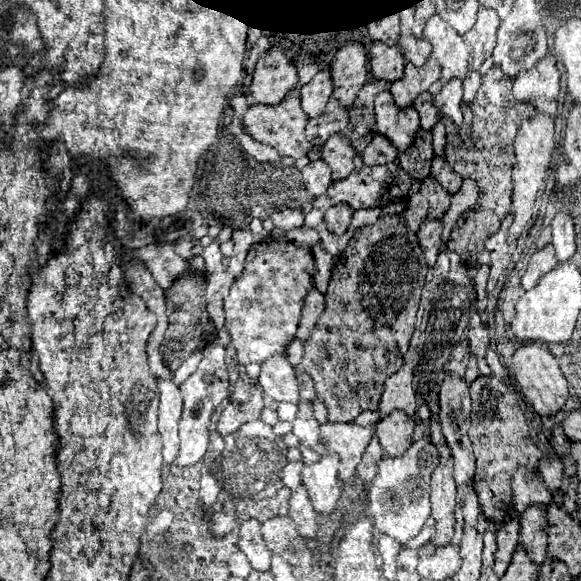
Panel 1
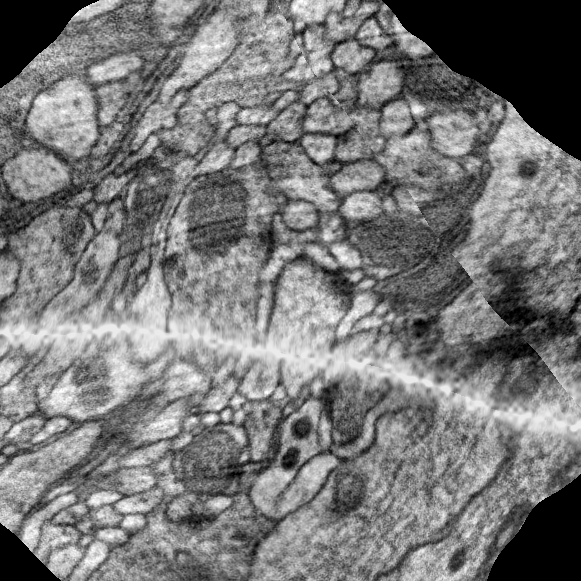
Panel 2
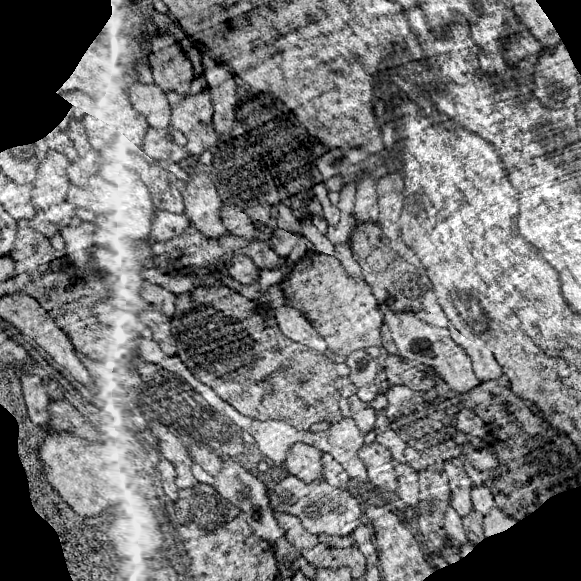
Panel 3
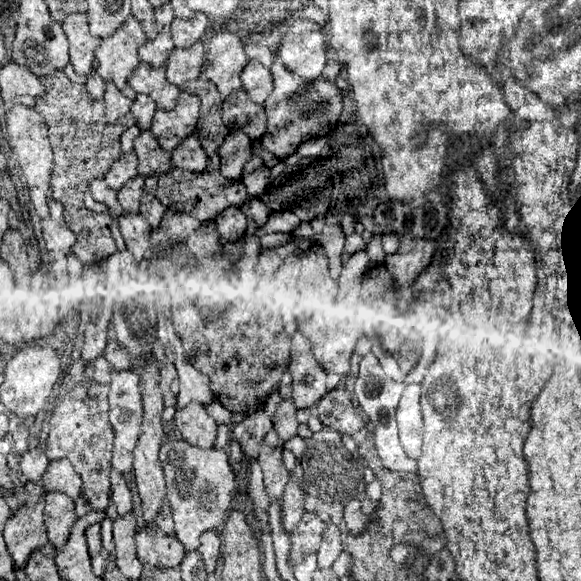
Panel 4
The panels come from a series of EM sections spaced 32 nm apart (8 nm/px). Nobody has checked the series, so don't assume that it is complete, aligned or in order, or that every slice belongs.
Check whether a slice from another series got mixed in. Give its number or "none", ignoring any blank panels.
none

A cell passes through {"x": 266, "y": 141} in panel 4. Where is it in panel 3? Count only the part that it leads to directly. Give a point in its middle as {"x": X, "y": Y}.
{"x": 193, "y": 114}

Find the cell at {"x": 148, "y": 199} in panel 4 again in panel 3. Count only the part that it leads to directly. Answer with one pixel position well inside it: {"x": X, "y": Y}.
{"x": 164, "y": 300}

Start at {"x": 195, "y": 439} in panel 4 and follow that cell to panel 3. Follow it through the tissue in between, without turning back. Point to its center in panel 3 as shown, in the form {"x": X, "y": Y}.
{"x": 302, "y": 460}

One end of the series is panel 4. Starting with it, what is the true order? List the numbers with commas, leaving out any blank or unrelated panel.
4, 2, 1, 3

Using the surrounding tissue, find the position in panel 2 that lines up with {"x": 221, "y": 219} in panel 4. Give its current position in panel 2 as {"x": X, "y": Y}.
{"x": 293, "y": 203}

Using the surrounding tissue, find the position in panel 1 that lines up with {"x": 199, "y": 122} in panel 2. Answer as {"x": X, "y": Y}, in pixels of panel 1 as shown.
{"x": 475, "y": 223}

